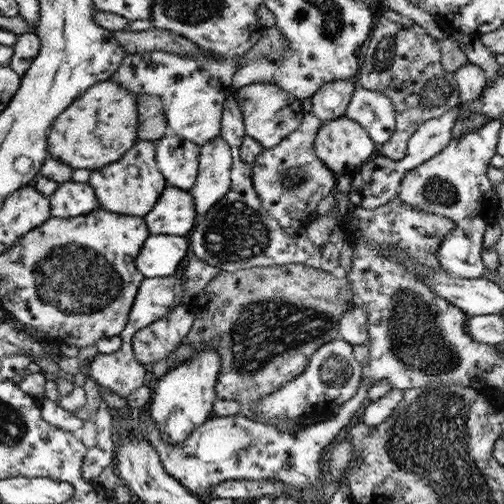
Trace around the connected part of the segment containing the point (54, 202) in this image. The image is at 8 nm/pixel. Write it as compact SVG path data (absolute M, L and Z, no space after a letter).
M64 182L51 194L52 216L72 218L82 216L99 208L99 200L88 184Z

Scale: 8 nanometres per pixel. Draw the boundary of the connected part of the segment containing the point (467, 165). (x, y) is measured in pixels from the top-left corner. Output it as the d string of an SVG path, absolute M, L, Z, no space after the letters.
M491 119L490 123L467 135L453 137L434 158L409 170L402 177L397 196L404 203L454 221L454 230L446 236L438 250L441 268L454 277L480 278L486 270L480 260L480 252L484 246L482 236L490 220L488 216L492 214L492 204L496 204L496 192L486 178L486 170L490 166L490 158L498 155L501 133L501 122Z

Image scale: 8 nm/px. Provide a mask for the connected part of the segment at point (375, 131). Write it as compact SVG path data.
M355 85L345 115L367 128L371 139L378 144L388 141L396 128L396 110L392 100L382 92L360 85Z

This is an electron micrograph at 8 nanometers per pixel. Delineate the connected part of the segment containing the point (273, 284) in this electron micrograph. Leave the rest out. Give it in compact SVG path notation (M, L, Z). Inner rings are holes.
M302 263L252 267L234 272L223 271L220 272L216 278L212 278L212 280L206 284L206 288L202 290L202 293L193 296L189 300L188 306L190 307L192 314L195 316L195 319L190 332L187 334L187 339L190 341L190 345L192 345L196 352L201 352L203 346L205 348L205 346L208 345L209 348L216 350L220 354L222 369L220 370L219 381L215 387L219 400L232 400L237 402L240 404L238 414L248 418L249 420L255 421L256 423L263 423L264 425L272 425L278 431L289 431L290 433L294 433L303 430L306 427L302 421L308 418L308 415L294 418L292 420L277 420L276 418L273 420L259 420L256 402L268 397L269 395L272 395L284 384L295 380L298 376L300 376L300 374L303 374L306 366L309 364L312 354L314 354L314 352L316 352L320 346L334 339L340 339L341 329L339 326L341 320L343 320L344 311L348 311L348 309L354 305L355 299L355 292L351 288L351 282L348 280L348 278L346 278L346 276L343 278L336 278L332 276L332 274L323 271L320 268Z

